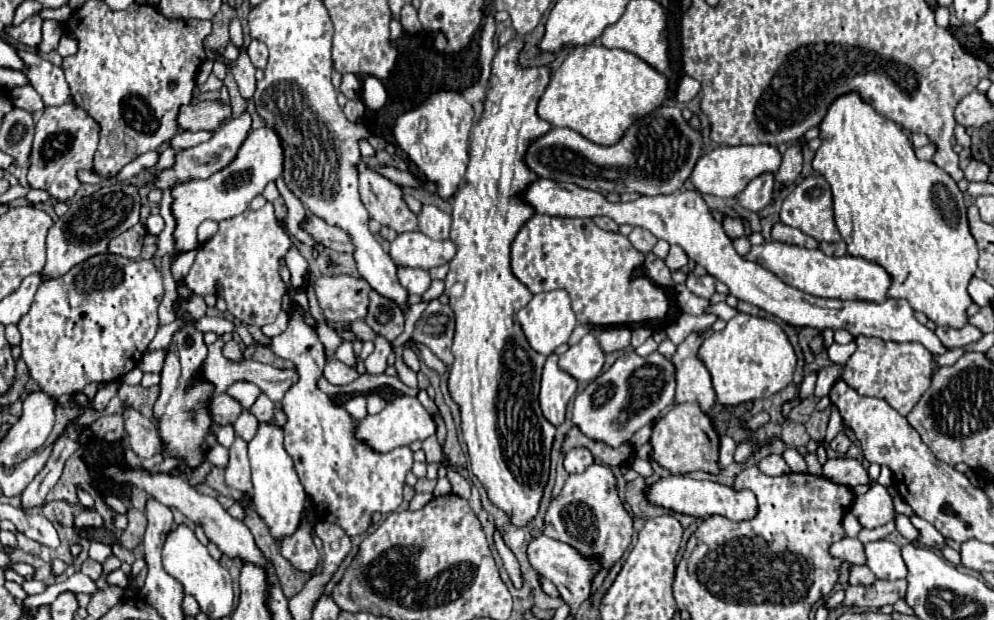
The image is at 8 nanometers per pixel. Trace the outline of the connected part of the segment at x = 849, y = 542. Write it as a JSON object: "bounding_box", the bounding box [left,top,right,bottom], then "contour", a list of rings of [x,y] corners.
{"bounding_box":[829,537,865,565],"contour":[[[843,537],[841,541],[833,543],[829,547],[829,553],[841,561],[847,561],[851,565],[865,565],[865,553],[863,553],[863,543],[851,537]]]}

